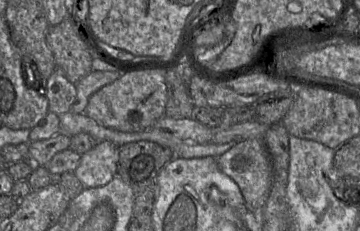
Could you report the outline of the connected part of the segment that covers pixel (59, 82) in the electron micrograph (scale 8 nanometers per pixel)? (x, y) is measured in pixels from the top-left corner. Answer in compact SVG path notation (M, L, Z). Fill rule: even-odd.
M56 67L43 85L49 112L59 115L70 111L76 98L76 86L66 78L62 69Z

